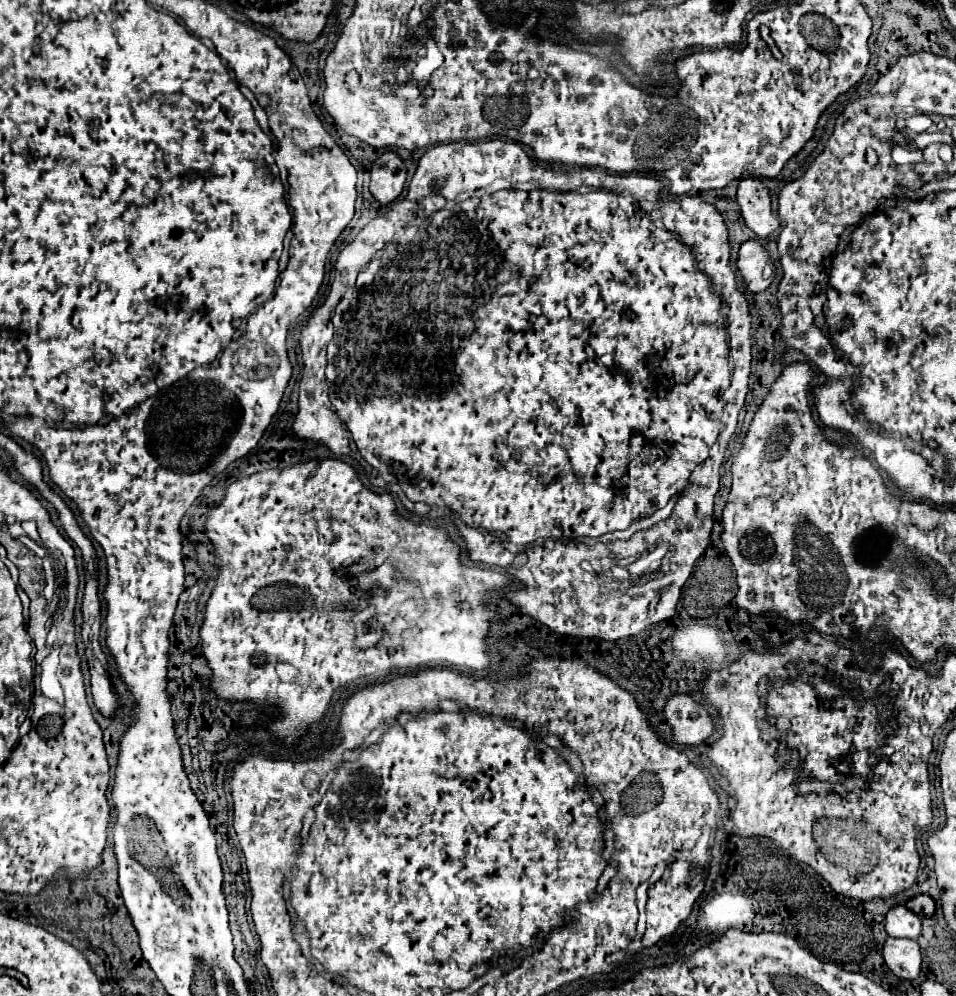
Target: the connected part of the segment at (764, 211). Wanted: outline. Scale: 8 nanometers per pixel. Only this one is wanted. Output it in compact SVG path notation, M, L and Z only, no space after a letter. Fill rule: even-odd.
M743 178L739 182L737 202L747 228L751 228L759 238L767 238L781 226L771 208L771 194L759 178Z

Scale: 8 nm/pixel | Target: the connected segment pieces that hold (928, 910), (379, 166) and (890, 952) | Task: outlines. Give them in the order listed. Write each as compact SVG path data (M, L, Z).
M917 894L917 896L913 896L905 906L911 908L919 916L927 916L929 918L929 916L935 914L935 902L933 902L933 898L929 894Z
M383 152L373 164L371 164L371 184L369 190L373 198L387 206L391 204L401 192L405 184L405 164L395 152Z
M887 938L883 944L883 958L891 972L903 980L915 980L921 972L921 952L915 940Z

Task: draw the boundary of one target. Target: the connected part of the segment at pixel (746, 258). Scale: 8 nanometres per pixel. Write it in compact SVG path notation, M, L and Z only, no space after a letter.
M751 238L745 244L741 244L737 268L743 276L743 284L747 290L763 292L771 284L771 276L765 278L767 266L771 266L771 258L757 238Z

